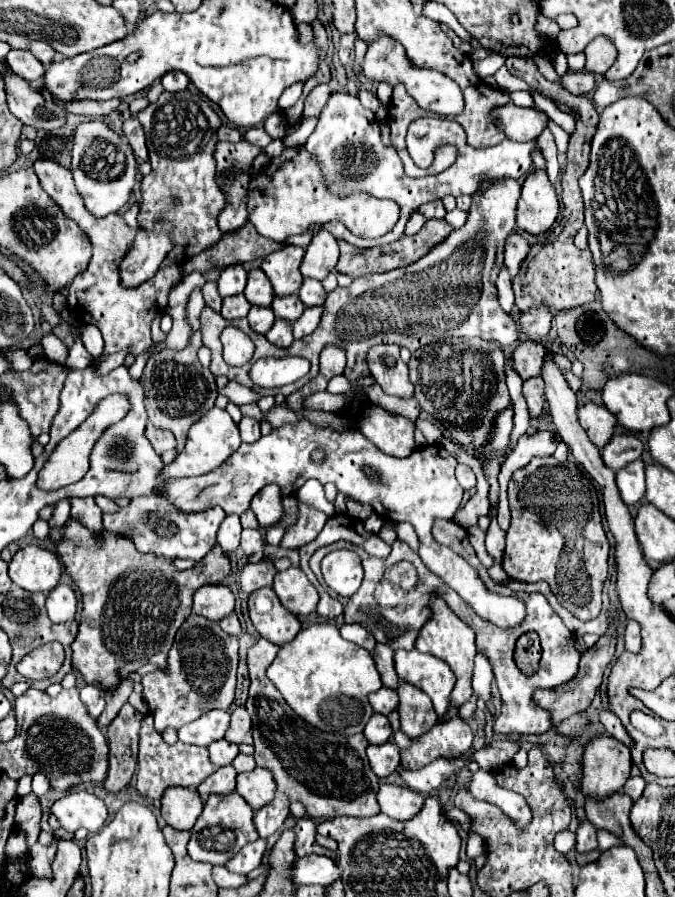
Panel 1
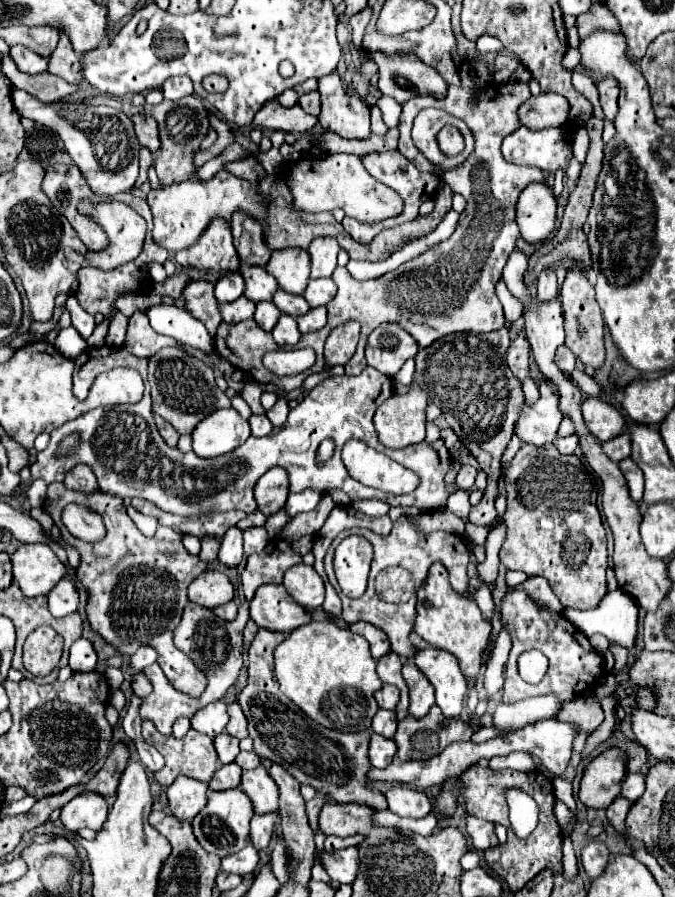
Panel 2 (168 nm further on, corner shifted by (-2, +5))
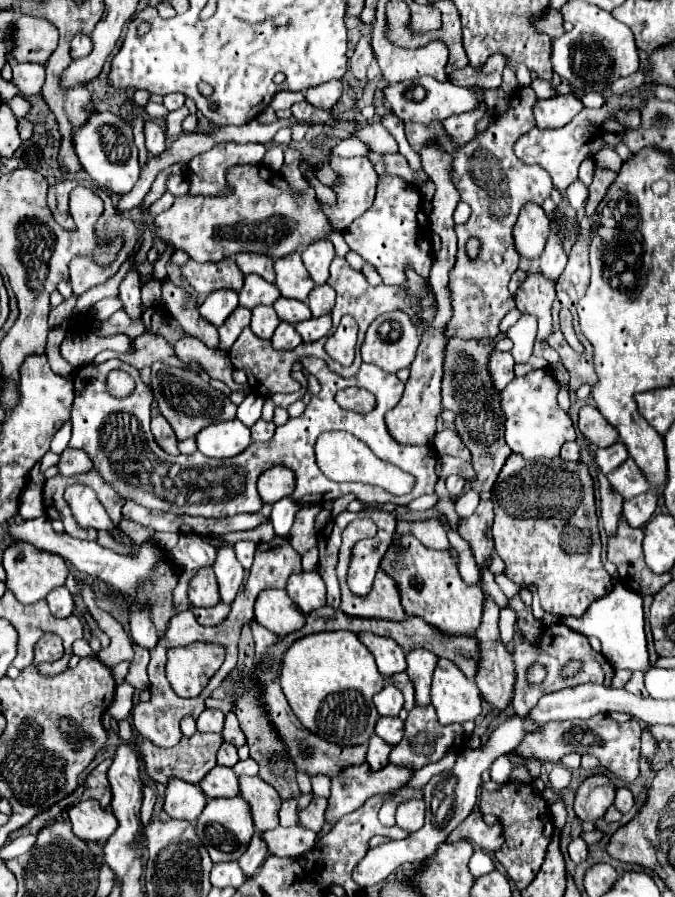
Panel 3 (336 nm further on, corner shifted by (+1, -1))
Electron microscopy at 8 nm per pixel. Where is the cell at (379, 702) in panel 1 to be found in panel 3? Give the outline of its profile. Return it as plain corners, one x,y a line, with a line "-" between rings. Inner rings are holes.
392,684
384,686
374,696
374,706
376,706
380,716
398,716
398,712
402,710
402,704
404,704
402,692
398,688
394,688

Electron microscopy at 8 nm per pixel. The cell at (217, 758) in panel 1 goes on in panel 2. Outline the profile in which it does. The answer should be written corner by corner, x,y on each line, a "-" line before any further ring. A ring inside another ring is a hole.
221,732
217,738
215,738
215,748
217,748
217,754
219,754
219,760
223,764
229,764
237,758
239,754
239,740
229,736
227,732

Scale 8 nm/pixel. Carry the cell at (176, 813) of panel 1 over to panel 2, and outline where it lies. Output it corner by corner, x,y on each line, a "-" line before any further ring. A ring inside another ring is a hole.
177,776
177,780
167,788
169,808
173,816
179,820
193,820
207,804
207,790
209,786
205,782

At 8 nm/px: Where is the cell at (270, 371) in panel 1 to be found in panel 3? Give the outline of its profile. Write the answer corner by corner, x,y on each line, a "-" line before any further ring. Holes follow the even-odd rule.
314,357
300,359
304,370
314,374
320,380
320,394
312,396
310,404
306,406
304,414
298,418
290,418
284,426
278,426
274,438
268,442
252,442
242,454
214,460
200,452
190,456
166,454
154,440
150,432
150,404
152,392
150,386
142,382
140,370
114,358
102,364
84,364
74,374
74,404
72,404
72,438
68,448
74,446
78,450
86,450
98,474
124,498
134,500
150,510
162,510
172,514
190,514
190,516
236,516
236,514
256,514
262,508
260,496
256,492
258,476
268,470
270,466
286,466
294,470
296,488
294,488
294,502
298,504
324,504
338,500
344,494
354,494
356,500
364,504
410,504
414,498
424,494
434,494
434,484
438,480
436,474
436,460
432,458
432,450
428,446
402,446
398,444
386,430
384,414
396,406
404,392
404,384
396,378
396,374
388,374
378,366
362,364
358,374
352,378
340,378
328,370
324,360
-
110,370
124,370
136,378
136,390
126,398
112,398
106,388
106,374
-
356,386
366,388
376,396
376,408
368,414
354,414
342,410
334,402
334,394
340,388
-
330,430
344,430
360,438
370,446
370,450
380,458
386,460
404,472
416,476
416,486
406,496
388,496
386,492
366,484
338,484
326,478
314,458
314,442
322,432

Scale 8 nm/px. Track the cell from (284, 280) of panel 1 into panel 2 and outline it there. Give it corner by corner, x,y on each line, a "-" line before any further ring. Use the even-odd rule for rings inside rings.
301,248
273,250
265,266
275,276
281,290
289,294
303,294
309,284
309,254

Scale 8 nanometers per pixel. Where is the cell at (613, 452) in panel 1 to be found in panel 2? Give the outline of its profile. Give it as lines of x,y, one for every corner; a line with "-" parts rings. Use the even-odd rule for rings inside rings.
619,434
613,440
603,442
603,452
613,460
613,462
621,462
625,458
629,458
631,454
631,440
627,434

